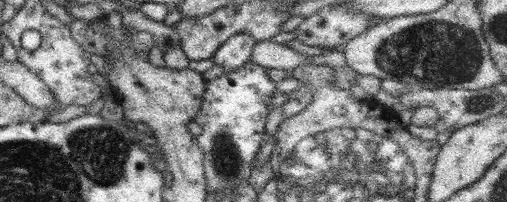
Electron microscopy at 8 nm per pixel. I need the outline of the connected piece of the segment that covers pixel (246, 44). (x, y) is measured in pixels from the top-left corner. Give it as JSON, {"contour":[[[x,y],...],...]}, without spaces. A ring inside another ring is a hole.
{"contour":[[[235,34],[231,36],[214,53],[214,64],[222,66],[227,71],[238,70],[251,60],[253,48],[256,43],[247,34]]]}

